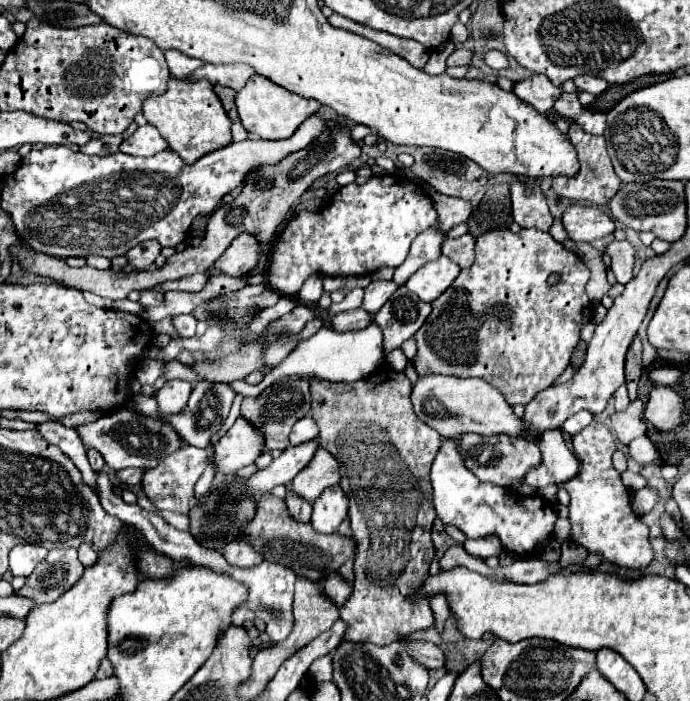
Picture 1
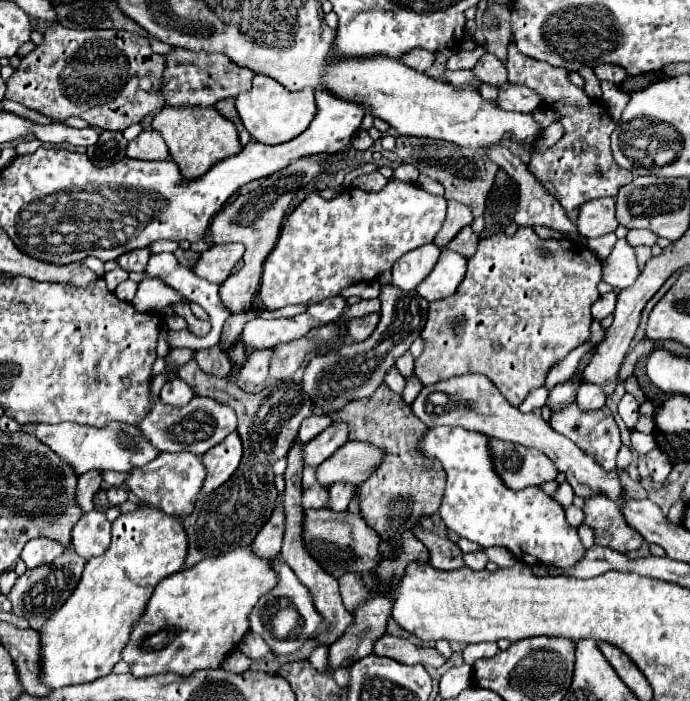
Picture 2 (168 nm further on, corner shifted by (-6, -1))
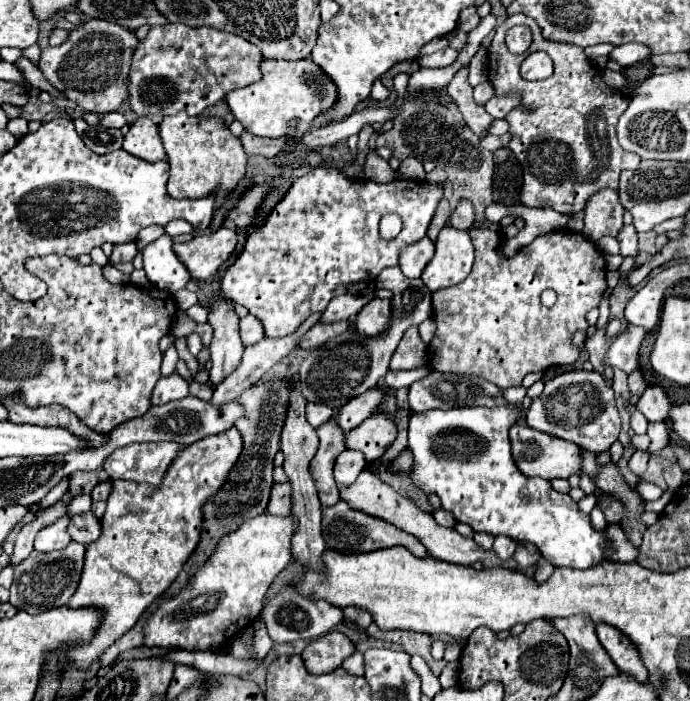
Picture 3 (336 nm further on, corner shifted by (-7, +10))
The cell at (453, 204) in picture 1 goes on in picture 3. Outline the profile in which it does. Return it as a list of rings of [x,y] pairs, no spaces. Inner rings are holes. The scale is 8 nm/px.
[[[442,200],[442,202],[438,204],[438,210],[436,210],[436,214],[434,214],[434,220],[430,222],[430,228],[428,228],[428,234],[426,234],[426,236],[428,236],[430,240],[436,240],[440,228],[448,224],[450,216],[452,216],[452,206],[448,204],[448,200]]]

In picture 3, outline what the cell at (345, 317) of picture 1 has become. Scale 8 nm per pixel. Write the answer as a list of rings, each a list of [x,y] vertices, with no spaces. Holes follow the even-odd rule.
[[[374,298],[362,308],[362,312],[358,312],[356,330],[362,336],[376,336],[386,328],[388,320],[390,320],[390,300]]]

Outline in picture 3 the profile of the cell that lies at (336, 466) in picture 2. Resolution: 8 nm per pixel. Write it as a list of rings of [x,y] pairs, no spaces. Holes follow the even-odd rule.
[[[374,414],[354,430],[346,432],[346,450],[358,450],[366,462],[380,458],[396,440],[396,424],[384,414]]]

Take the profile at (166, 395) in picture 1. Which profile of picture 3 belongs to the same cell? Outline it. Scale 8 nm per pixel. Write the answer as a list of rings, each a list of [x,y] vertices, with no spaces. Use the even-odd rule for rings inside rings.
[[[170,374],[170,376],[162,376],[154,388],[152,394],[152,404],[166,404],[172,400],[182,400],[190,394],[190,384],[188,380],[184,380],[180,374]]]

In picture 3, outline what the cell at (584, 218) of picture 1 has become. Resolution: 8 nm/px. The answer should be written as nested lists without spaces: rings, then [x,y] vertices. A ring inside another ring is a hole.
[[[604,188],[586,202],[582,234],[592,242],[602,236],[616,236],[618,230],[624,226],[622,216],[624,208],[618,200],[618,192]]]

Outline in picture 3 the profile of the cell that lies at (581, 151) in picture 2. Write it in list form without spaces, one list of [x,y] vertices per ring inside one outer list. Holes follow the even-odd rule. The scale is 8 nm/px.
[[[514,14],[496,28],[492,46],[488,48],[488,60],[488,78],[494,84],[494,94],[522,94],[522,104],[512,110],[506,120],[514,136],[508,148],[516,154],[524,170],[520,194],[524,206],[554,208],[556,212],[572,216],[586,206],[586,200],[594,192],[602,188],[616,190],[622,170],[638,168],[640,156],[622,150],[616,138],[616,122],[628,108],[628,100],[604,84],[600,70],[588,62],[582,48],[548,42],[532,18]],[[518,24],[532,26],[532,44],[524,54],[512,54],[506,46],[506,32]],[[536,50],[548,52],[554,62],[554,74],[542,82],[528,82],[520,76],[520,64]]]

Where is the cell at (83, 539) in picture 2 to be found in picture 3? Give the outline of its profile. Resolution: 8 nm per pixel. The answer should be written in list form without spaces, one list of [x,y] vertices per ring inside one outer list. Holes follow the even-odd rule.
[[[84,512],[84,514],[76,514],[70,518],[68,524],[68,534],[74,542],[80,544],[90,544],[94,540],[100,538],[100,520],[94,516],[94,512]]]

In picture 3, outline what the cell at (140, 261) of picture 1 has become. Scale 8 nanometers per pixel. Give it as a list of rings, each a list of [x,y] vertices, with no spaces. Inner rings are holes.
[[[134,242],[118,244],[118,246],[114,246],[114,252],[112,252],[110,260],[112,262],[132,262],[136,254],[138,254],[138,246]]]

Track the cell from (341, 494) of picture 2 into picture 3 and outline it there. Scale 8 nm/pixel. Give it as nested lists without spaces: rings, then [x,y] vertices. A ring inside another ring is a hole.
[[[344,450],[344,452],[336,458],[334,478],[336,478],[338,484],[352,484],[364,468],[366,468],[366,460],[364,460],[362,452]]]

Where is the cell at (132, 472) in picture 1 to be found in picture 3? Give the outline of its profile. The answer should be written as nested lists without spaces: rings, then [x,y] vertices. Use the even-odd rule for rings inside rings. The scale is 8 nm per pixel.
[[[98,468],[94,472],[72,472],[70,474],[70,492],[74,496],[78,496],[78,494],[90,494],[92,488],[98,482],[104,482],[104,480],[108,480],[104,468]]]

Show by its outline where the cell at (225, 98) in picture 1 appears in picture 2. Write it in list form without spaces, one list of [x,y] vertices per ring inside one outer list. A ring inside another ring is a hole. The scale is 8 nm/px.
[[[223,99],[221,103],[215,103],[215,109],[217,109],[223,117],[227,117],[227,119],[237,127],[237,131],[243,131],[243,125],[241,125],[241,121],[239,121],[239,115],[237,115],[233,103],[235,103],[235,99]]]

